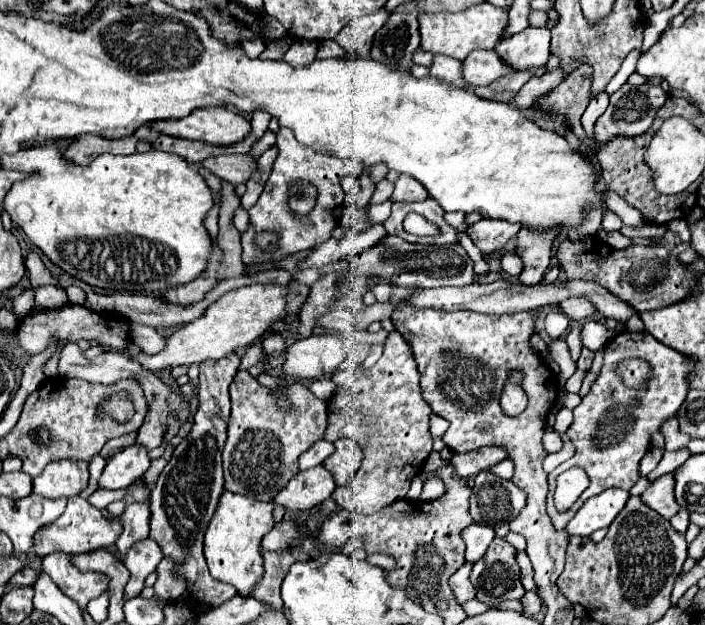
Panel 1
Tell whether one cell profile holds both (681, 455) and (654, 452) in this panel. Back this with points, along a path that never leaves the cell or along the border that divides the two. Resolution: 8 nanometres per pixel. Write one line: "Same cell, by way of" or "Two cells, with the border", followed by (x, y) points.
Two cells, with the border (647, 478), (647, 475), (659, 465), (665, 450)

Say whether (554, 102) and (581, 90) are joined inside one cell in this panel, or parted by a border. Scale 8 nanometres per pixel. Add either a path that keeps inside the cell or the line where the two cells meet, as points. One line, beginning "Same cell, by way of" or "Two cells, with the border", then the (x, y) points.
Same cell, by way of (570, 102)

